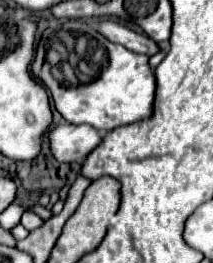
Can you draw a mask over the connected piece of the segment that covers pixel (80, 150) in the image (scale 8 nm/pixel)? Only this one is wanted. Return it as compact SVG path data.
M61 123L49 131L51 155L61 163L85 159L101 141L101 135L89 125Z

